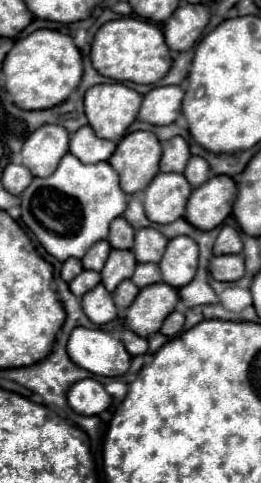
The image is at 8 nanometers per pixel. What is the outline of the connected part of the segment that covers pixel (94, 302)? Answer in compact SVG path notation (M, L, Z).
M101 283L97 287L93 287L89 293L85 293L81 303L83 303L85 315L95 325L105 325L105 323L109 323L109 321L113 321L117 317L117 309L115 309L113 297Z

